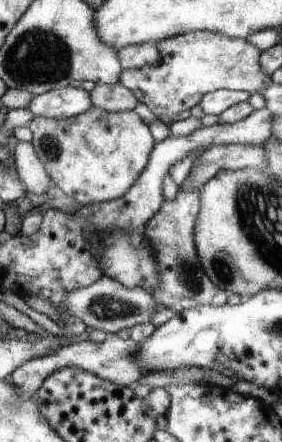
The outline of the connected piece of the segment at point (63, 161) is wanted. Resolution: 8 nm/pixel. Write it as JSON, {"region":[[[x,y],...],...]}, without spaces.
{"region":[[[91,107],[80,115],[66,119],[50,119],[36,116],[29,124],[33,138],[31,144],[43,163],[52,184],[60,194],[73,198],[77,204],[85,206],[93,203],[106,203],[121,198],[142,176],[149,166],[150,155],[156,142],[151,138],[147,124],[135,111],[112,113]]]}

